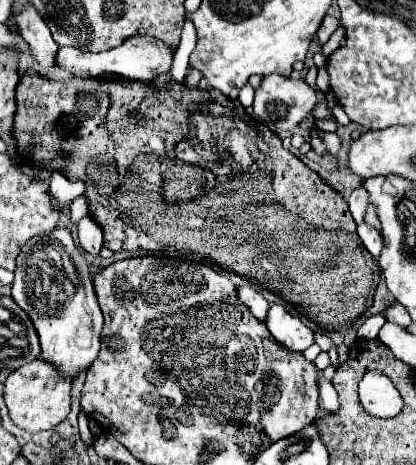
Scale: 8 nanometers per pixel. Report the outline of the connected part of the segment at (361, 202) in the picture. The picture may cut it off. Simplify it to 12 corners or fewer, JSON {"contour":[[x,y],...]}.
{"contour":[[363,187],[353,189],[349,211],[357,223],[363,223],[369,193]]}

